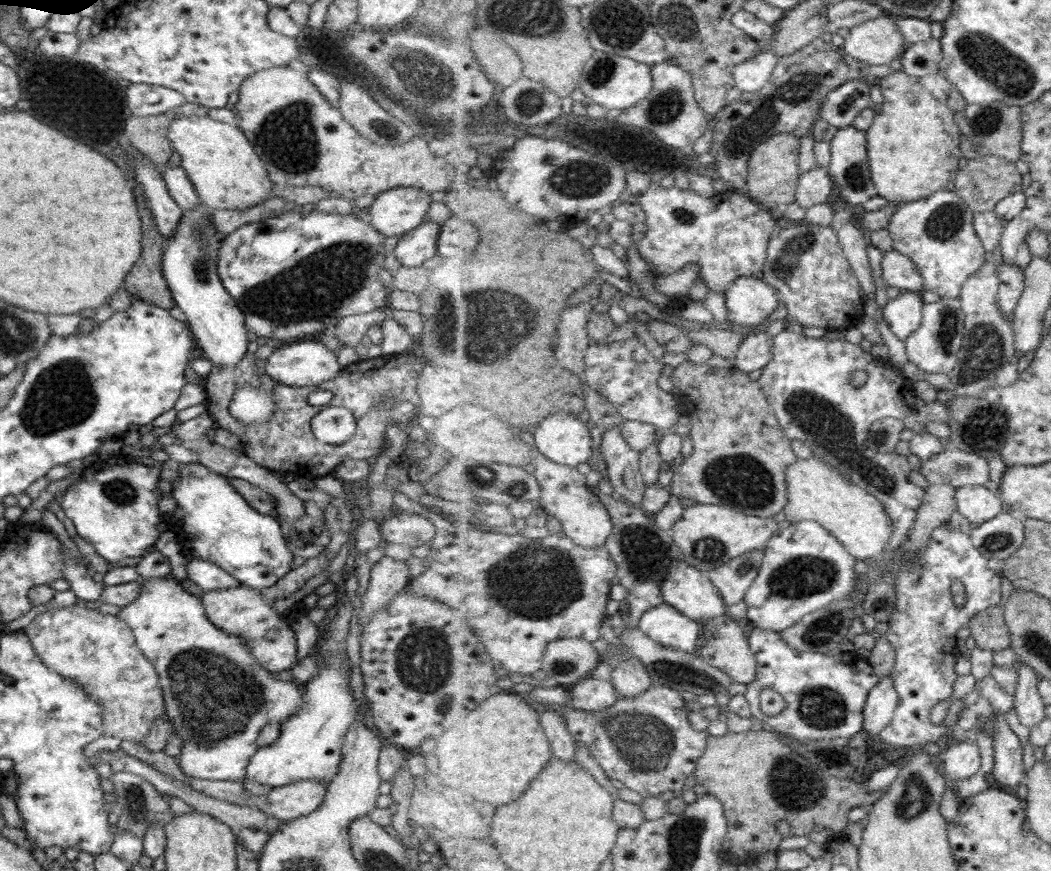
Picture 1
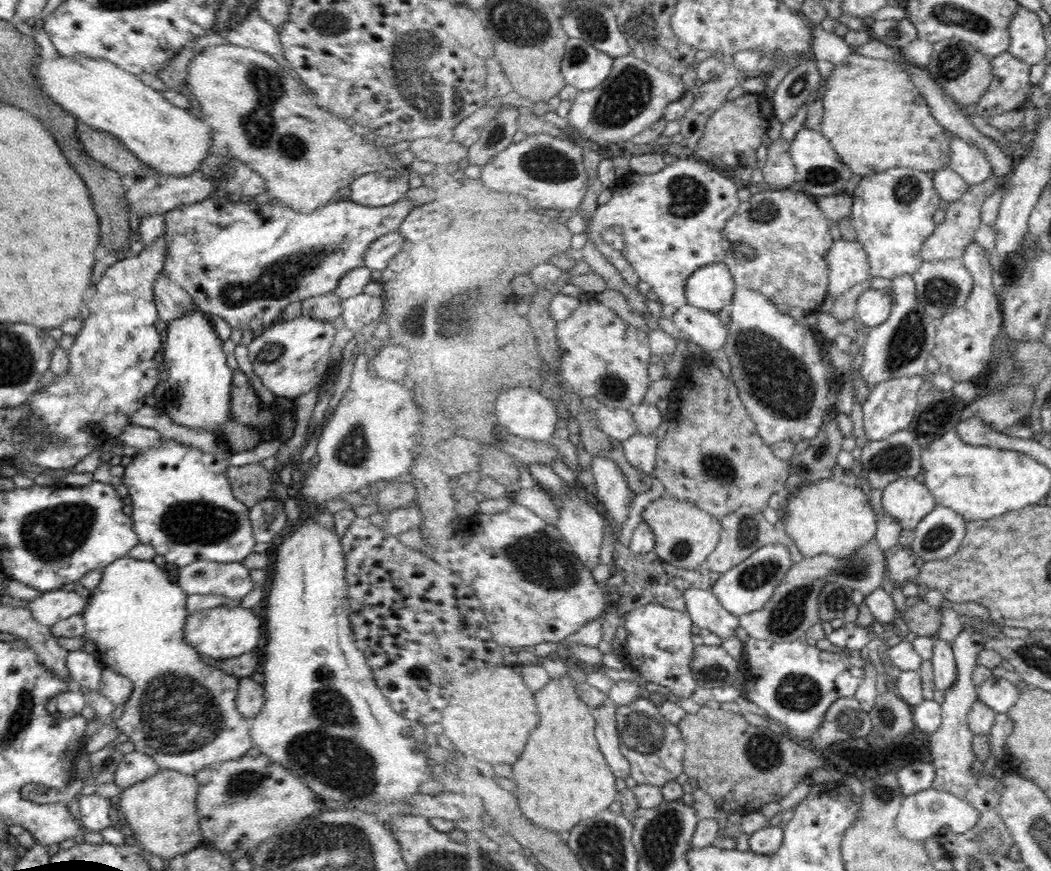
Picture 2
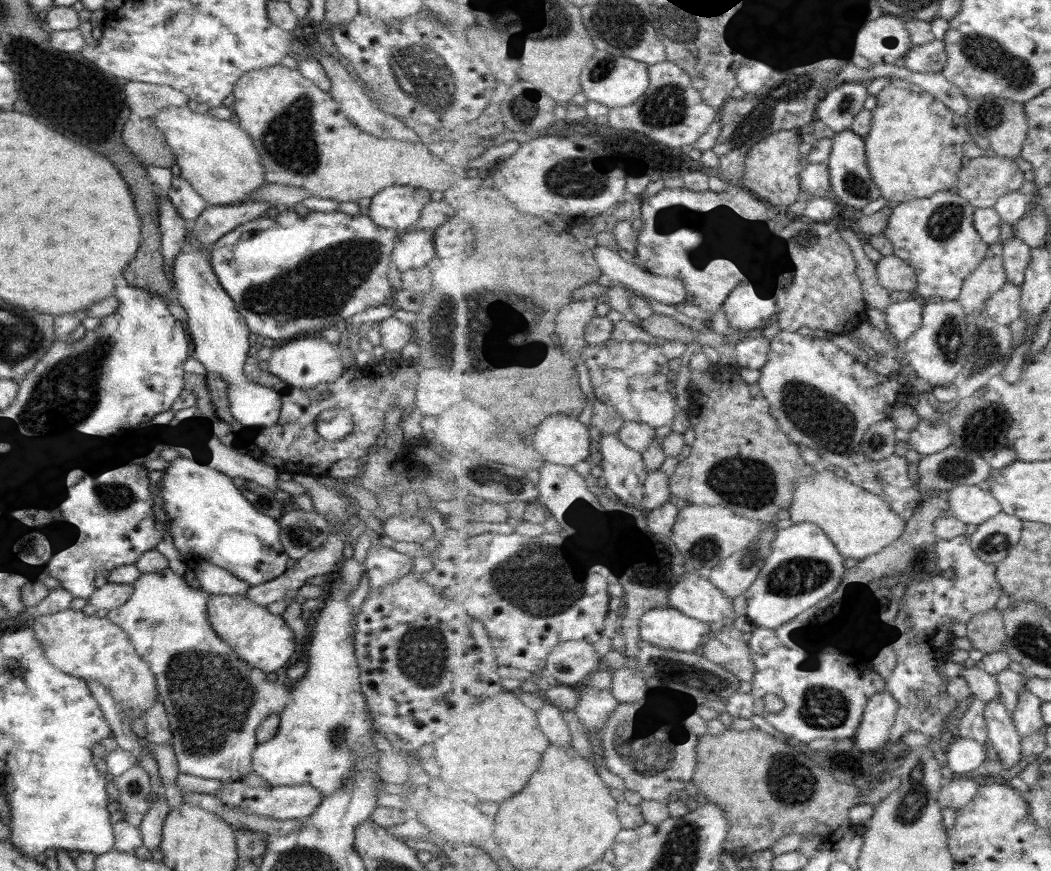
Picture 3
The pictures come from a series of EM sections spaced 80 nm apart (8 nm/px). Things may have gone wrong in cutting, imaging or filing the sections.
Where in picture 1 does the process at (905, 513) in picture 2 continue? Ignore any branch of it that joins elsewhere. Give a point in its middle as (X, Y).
(979, 504)

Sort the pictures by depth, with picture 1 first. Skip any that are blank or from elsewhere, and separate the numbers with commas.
1, 3, 2

